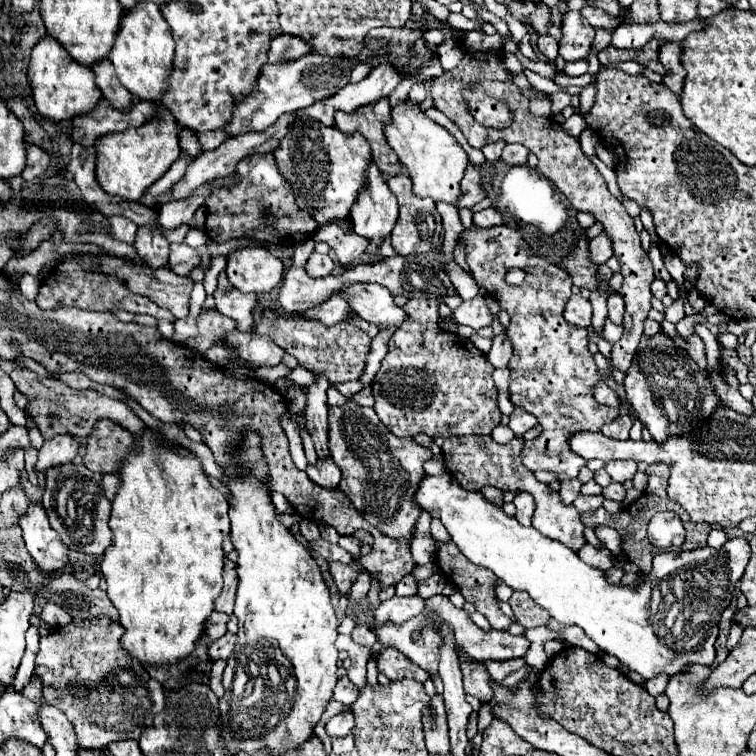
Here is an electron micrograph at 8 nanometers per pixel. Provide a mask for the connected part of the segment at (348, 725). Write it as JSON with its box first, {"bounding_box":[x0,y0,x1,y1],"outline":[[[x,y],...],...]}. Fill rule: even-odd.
{"bounding_box":[326,711,354,737],"outline":[[[342,711],[328,721],[326,731],[328,731],[330,737],[346,737],[352,731],[352,727],[354,727],[354,713]]]}

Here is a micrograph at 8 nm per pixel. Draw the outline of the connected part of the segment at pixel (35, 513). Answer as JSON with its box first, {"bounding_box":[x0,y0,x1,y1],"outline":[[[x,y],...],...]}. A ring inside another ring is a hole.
{"bounding_box":[20,503,66,577],"outline":[[[30,503],[28,513],[20,521],[20,527],[24,533],[26,549],[32,555],[34,563],[38,565],[40,573],[50,577],[50,573],[64,571],[64,569],[50,569],[66,565],[66,545],[58,539],[58,533],[52,531],[44,507],[38,503]]]}

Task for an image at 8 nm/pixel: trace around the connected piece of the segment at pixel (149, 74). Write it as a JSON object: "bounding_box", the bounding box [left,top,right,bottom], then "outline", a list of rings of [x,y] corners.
{"bounding_box":[108,3,174,103],"outline":[[[142,3],[142,7],[126,11],[120,19],[118,35],[108,59],[116,67],[118,79],[132,95],[136,95],[140,101],[158,103],[166,91],[166,79],[170,77],[174,61],[174,39],[166,19],[160,13],[160,7],[154,7],[154,3]]]}

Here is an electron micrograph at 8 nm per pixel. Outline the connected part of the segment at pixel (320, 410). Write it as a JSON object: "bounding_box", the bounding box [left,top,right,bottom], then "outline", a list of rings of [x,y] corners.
{"bounding_box":[304,375,330,459],"outline":[[[314,375],[314,385],[308,387],[306,399],[308,407],[304,411],[308,431],[312,435],[318,459],[328,459],[328,405],[326,405],[326,389],[330,387],[330,381],[324,375]]]}

